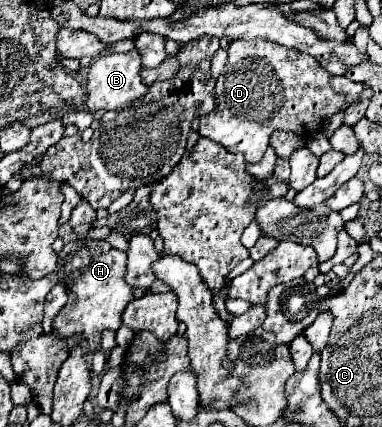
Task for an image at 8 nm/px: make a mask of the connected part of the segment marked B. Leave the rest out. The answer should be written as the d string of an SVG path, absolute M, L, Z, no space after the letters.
M130 51L130 53L108 53L98 57L90 71L88 71L88 79L86 79L86 107L90 113L96 113L98 109L110 111L110 109L120 109L136 99L140 99L148 87L142 83L140 79L140 55L138 51Z

